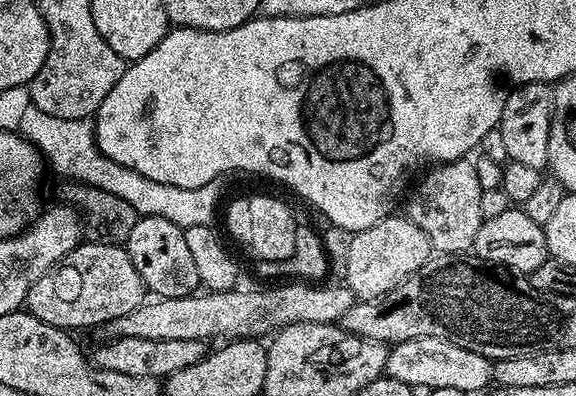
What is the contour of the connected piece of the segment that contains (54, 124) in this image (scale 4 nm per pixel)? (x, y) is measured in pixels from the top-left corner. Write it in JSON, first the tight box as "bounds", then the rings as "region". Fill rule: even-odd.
{"bounds":[17,106,222,230],"region":[[[32,106],[24,110],[17,131],[42,153],[45,163],[49,167],[51,164],[60,175],[70,176],[66,178],[80,184],[91,184],[94,188],[108,190],[108,194],[116,194],[116,198],[124,198],[124,202],[128,202],[128,206],[132,206],[132,210],[136,210],[139,216],[168,218],[168,222],[184,230],[215,223],[218,199],[222,196],[218,180],[199,188],[164,186],[164,182],[152,182],[152,178],[144,178],[144,174],[136,174],[136,170],[128,170],[128,166],[120,166],[105,156],[96,142],[94,125],[90,120],[52,118],[52,114],[44,114],[44,110]]]}

